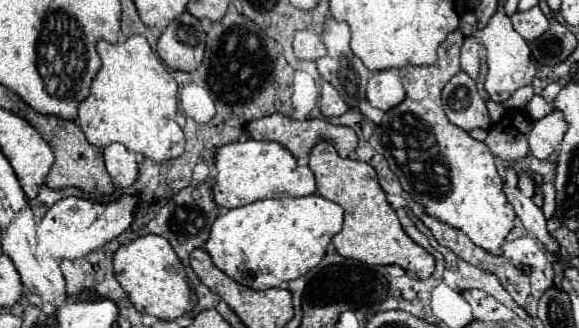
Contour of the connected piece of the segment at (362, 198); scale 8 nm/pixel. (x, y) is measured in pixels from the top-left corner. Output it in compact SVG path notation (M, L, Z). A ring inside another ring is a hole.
M318 142L310 152L310 170L316 176L318 194L340 204L346 210L344 228L332 238L336 250L344 258L354 258L366 264L398 264L408 272L416 272L418 278L428 278L436 260L422 246L418 246L402 228L396 212L386 202L386 192L380 188L376 170L358 160L340 158L332 142Z

